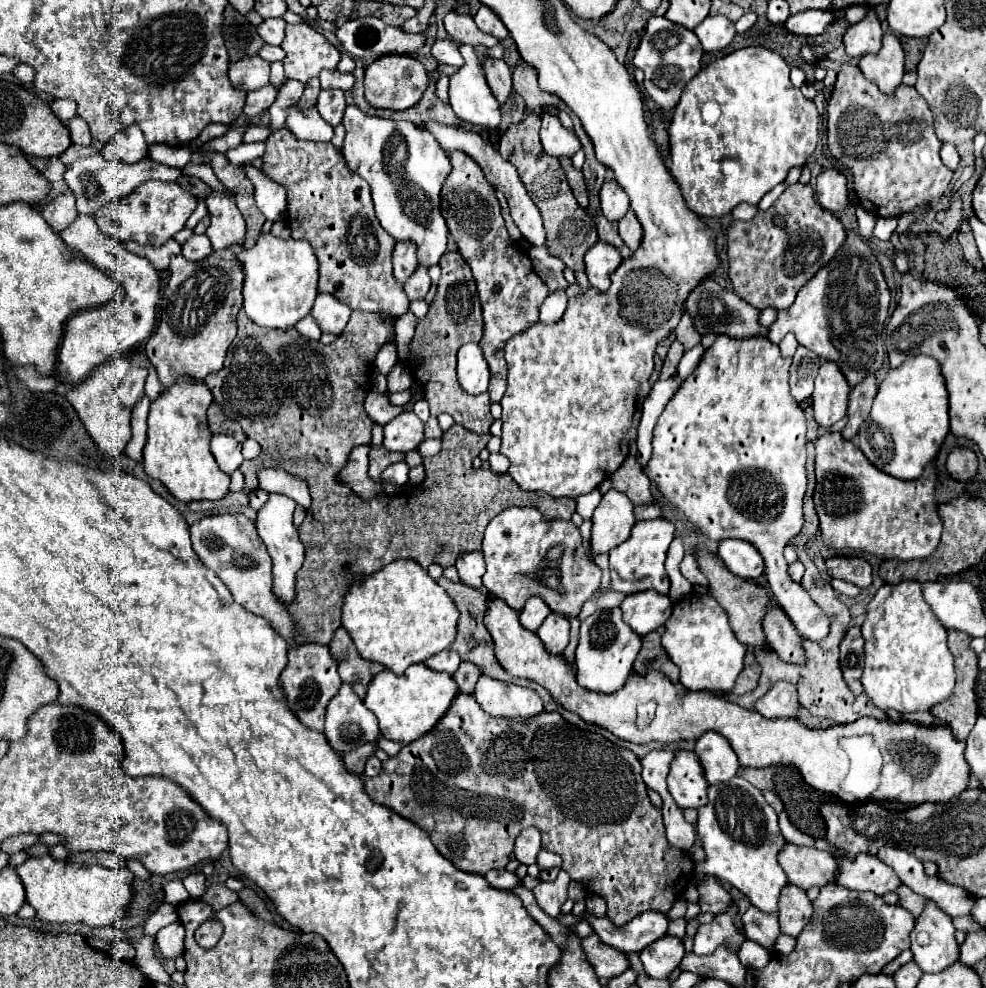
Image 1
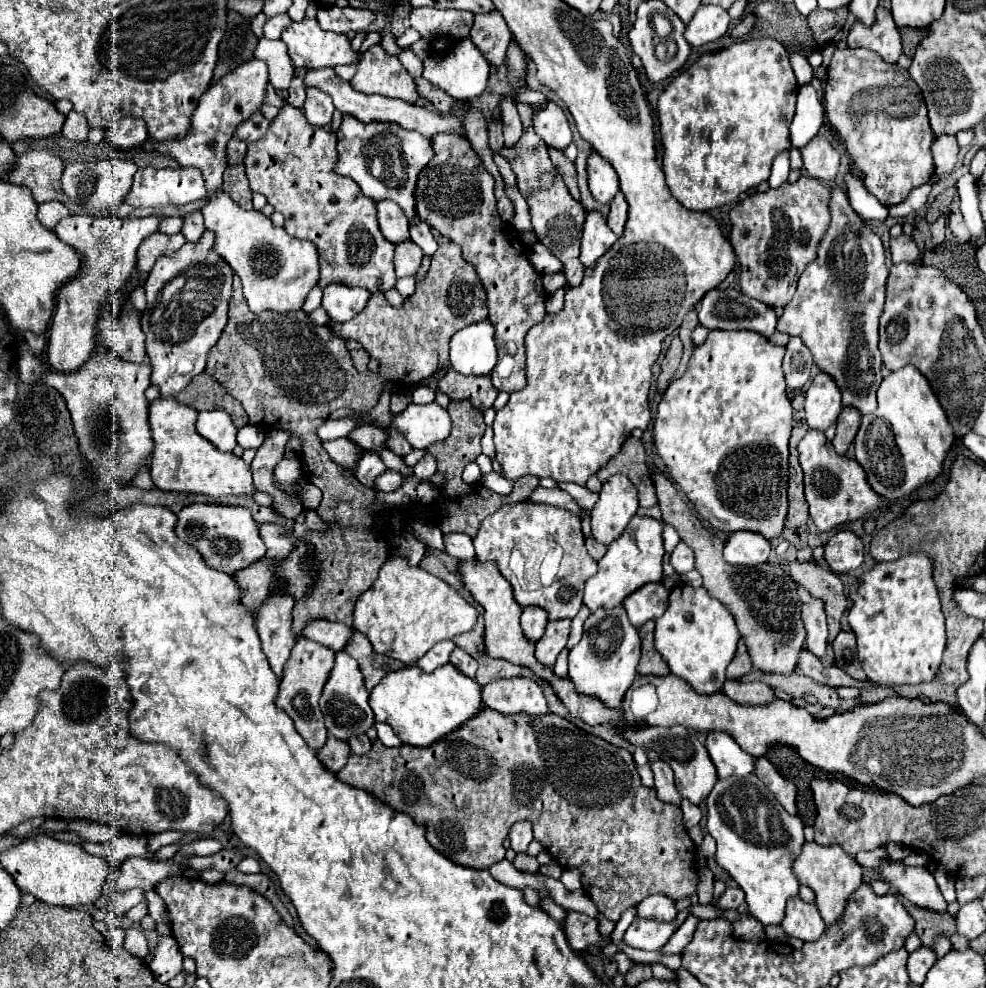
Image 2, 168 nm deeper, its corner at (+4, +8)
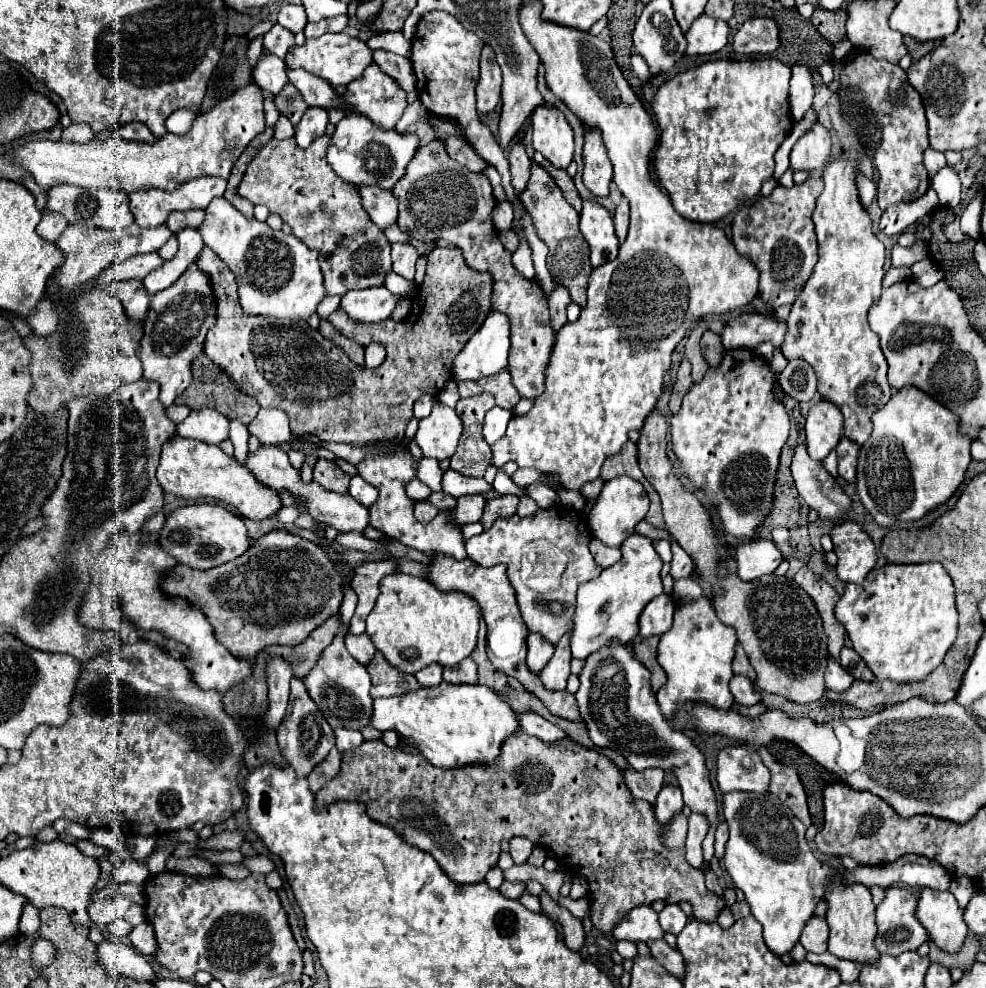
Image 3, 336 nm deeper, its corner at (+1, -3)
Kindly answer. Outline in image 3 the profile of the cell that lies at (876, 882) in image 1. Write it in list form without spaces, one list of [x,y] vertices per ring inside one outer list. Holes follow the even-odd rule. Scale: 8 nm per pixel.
[[[925,888],[919,895],[917,917],[921,917],[931,941],[939,949],[947,953],[961,951],[969,929],[963,921],[963,909],[949,891]]]

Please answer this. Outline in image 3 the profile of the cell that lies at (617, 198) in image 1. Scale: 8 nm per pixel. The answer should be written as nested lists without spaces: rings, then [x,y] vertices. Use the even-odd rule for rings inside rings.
[[[585,127],[585,145],[583,145],[583,183],[585,187],[597,195],[607,197],[613,177],[613,165],[609,163],[605,143],[601,139],[599,129]]]

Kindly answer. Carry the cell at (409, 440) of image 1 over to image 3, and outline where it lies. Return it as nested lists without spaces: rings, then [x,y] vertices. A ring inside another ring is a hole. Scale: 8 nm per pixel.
[[[437,401],[431,415],[419,421],[415,441],[423,449],[423,457],[433,457],[437,461],[449,459],[461,439],[463,423],[455,409]]]

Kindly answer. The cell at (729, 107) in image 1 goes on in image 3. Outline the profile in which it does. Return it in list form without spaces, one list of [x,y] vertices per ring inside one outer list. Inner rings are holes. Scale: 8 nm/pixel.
[[[717,59],[677,73],[657,89],[651,101],[651,111],[659,127],[653,159],[655,175],[685,219],[713,223],[759,195],[761,183],[773,175],[773,155],[793,127],[789,119],[789,79],[791,69],[775,59]]]

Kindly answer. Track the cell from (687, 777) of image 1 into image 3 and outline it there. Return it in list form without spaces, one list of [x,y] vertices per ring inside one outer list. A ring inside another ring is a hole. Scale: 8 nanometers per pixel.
[[[615,643],[613,647],[603,647],[601,651],[589,655],[579,681],[581,687],[575,697],[593,745],[599,749],[609,747],[621,753],[635,771],[649,767],[673,771],[679,779],[685,805],[693,813],[705,815],[711,823],[702,844],[704,860],[710,862],[714,856],[714,834],[719,825],[719,809],[717,795],[705,767],[705,757],[685,733],[669,727],[669,723],[663,719],[663,713],[655,701],[655,693],[649,687],[649,671],[645,671],[645,667],[633,659],[633,651],[629,647],[617,647]]]

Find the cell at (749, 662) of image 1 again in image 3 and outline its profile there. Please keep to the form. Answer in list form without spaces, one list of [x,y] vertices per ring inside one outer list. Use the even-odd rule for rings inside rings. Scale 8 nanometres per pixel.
[[[737,643],[737,647],[735,647],[733,673],[737,673],[737,675],[745,675],[745,677],[749,677],[749,679],[753,679],[753,681],[755,681],[755,677],[757,677],[755,669],[751,667],[751,663],[749,663],[749,659],[747,659],[747,653],[743,651],[743,647],[741,647],[739,643]]]

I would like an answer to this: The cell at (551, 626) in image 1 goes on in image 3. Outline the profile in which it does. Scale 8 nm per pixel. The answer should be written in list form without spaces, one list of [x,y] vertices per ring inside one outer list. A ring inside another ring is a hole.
[[[563,635],[561,641],[555,645],[555,655],[553,659],[545,665],[541,671],[541,681],[545,689],[549,691],[561,691],[567,685],[569,679],[569,663],[571,663],[571,651],[569,651],[569,635]]]

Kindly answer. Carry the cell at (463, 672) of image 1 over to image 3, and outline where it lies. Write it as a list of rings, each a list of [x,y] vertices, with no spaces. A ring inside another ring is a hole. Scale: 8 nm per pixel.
[[[467,657],[457,667],[445,667],[443,679],[453,685],[463,685],[463,683],[475,685],[477,683],[477,665],[473,663],[471,657]]]

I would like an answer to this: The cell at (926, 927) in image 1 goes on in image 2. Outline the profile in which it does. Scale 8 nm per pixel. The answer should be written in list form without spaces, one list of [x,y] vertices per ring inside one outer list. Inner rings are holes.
[[[940,934],[940,936],[934,936],[934,944],[932,944],[932,950],[938,958],[946,956],[950,950],[952,950],[952,942],[950,942],[950,936],[948,934]]]

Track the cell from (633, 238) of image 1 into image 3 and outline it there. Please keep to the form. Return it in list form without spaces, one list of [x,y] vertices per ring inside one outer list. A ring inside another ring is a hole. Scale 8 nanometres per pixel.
[[[623,199],[623,201],[619,203],[619,207],[615,209],[613,221],[615,221],[617,237],[619,237],[619,241],[623,243],[625,237],[627,237],[627,229],[629,229],[629,203],[627,203],[627,199]]]

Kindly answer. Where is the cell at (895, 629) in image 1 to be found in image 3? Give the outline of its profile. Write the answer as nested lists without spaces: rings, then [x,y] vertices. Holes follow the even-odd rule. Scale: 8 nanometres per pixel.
[[[885,563],[873,569],[861,585],[849,583],[835,603],[835,617],[845,627],[853,649],[875,673],[875,679],[891,681],[919,681],[941,663],[949,645],[953,645],[957,635],[957,607],[955,607],[955,587],[941,563],[911,563],[897,565]]]

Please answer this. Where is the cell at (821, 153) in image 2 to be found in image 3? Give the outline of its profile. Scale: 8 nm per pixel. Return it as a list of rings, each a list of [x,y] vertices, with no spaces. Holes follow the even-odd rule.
[[[815,123],[811,131],[807,131],[791,151],[791,169],[805,169],[809,173],[817,173],[825,167],[825,163],[831,159],[831,139],[829,131]]]

